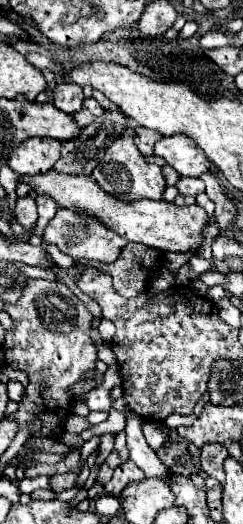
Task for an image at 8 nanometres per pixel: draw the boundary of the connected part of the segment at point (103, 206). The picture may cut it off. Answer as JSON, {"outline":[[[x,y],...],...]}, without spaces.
{"outline":[[[50,170],[46,174],[20,176],[18,182],[28,184],[38,196],[46,196],[54,200],[60,208],[68,208],[78,214],[96,218],[100,224],[108,226],[112,232],[120,234],[128,242],[140,242],[168,252],[186,252],[198,248],[202,242],[202,228],[208,222],[204,208],[198,204],[176,206],[174,202],[166,202],[166,200],[152,202],[144,198],[140,202],[118,202],[118,198],[104,194],[104,190],[100,190],[100,186],[96,186],[96,180],[90,176],[74,176],[74,174],[68,176]]]}

